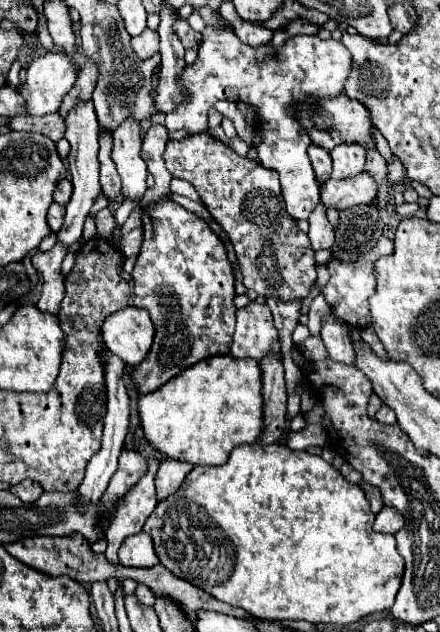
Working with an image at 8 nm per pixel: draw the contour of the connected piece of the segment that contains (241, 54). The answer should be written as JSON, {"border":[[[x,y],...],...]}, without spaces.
{"border":[[[206,27],[202,31],[202,43],[198,47],[198,57],[192,65],[186,65],[184,71],[180,73],[178,81],[182,91],[186,93],[188,101],[176,105],[170,113],[166,113],[166,127],[170,131],[176,129],[188,129],[190,133],[202,133],[208,129],[208,109],[216,103],[216,101],[244,101],[248,105],[254,105],[260,111],[260,123],[256,125],[258,135],[262,137],[262,143],[256,147],[258,151],[258,159],[264,167],[274,169],[280,173],[280,183],[282,183],[282,195],[286,201],[286,211],[288,215],[298,221],[298,219],[308,219],[308,215],[314,211],[314,207],[320,201],[320,189],[316,185],[316,175],[312,171],[310,159],[306,149],[310,147],[310,137],[306,135],[306,131],[300,127],[300,123],[296,121],[296,117],[292,115],[292,111],[288,109],[292,101],[296,99],[304,99],[308,95],[314,97],[336,97],[338,93],[342,93],[344,89],[344,81],[350,73],[350,65],[352,65],[352,57],[348,53],[348,49],[334,39],[320,39],[320,37],[308,37],[308,35],[296,35],[290,41],[286,41],[278,53],[274,53],[272,45],[260,45],[260,47],[250,47],[244,45],[234,31],[230,29],[218,29],[218,27]]]}

